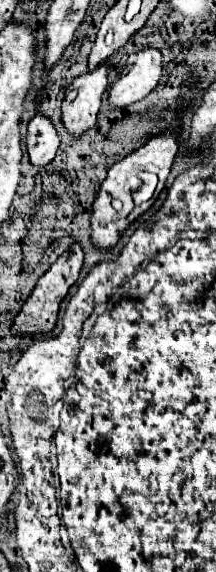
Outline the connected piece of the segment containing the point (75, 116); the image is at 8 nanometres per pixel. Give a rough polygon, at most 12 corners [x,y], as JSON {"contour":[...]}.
{"contour":[[110,61],[66,89],[62,121],[74,135],[96,123]]}

